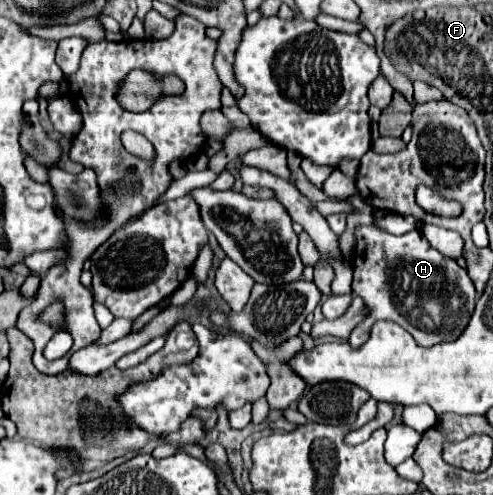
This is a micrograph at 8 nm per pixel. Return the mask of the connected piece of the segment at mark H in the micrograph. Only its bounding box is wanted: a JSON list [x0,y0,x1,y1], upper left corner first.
[349,224,477,348]

